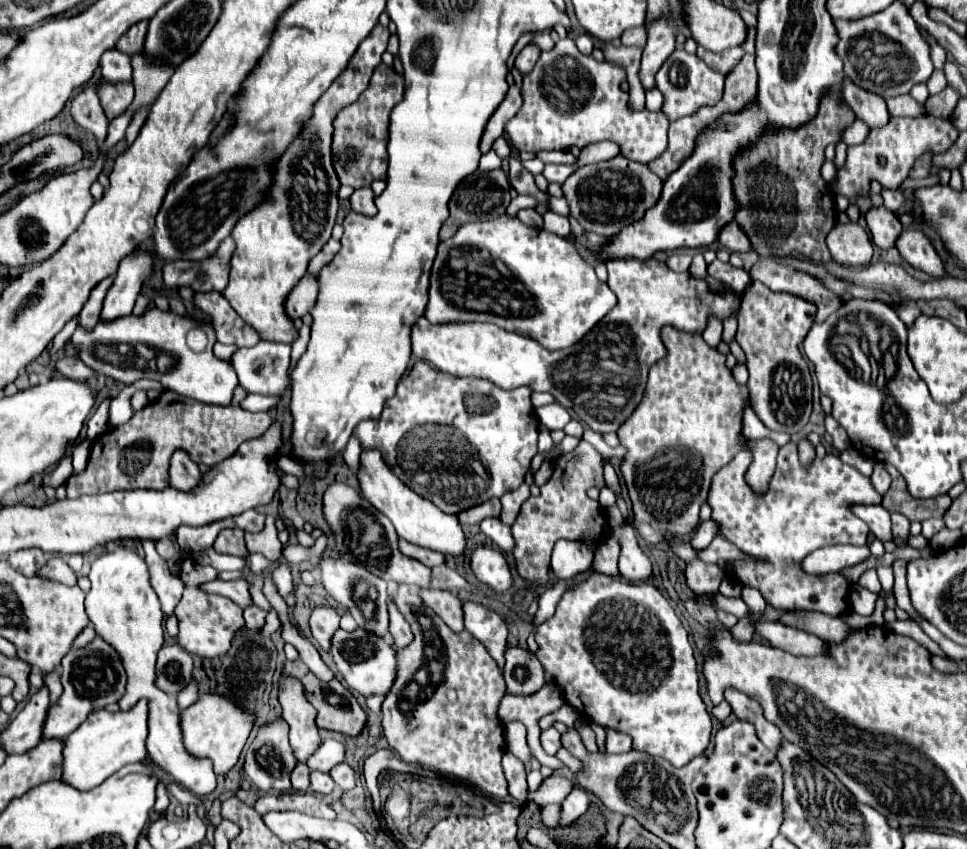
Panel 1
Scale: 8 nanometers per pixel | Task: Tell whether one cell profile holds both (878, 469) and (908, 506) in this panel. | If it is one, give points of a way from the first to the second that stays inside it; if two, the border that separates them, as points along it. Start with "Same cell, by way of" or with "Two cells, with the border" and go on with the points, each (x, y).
Two cells, with the border (882, 495), (887, 493), (892, 482), (891, 474), (886, 469), (887, 466)

